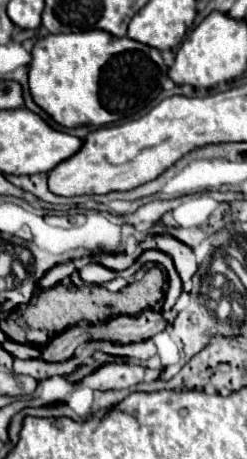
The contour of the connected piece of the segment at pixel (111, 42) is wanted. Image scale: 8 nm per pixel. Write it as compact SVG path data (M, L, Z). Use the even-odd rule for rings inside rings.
M105 31L47 35L35 43L31 57L29 93L33 101L61 127L105 127L121 119L129 119L161 93L167 79L167 65L157 49L137 43L129 37L111 37Z

